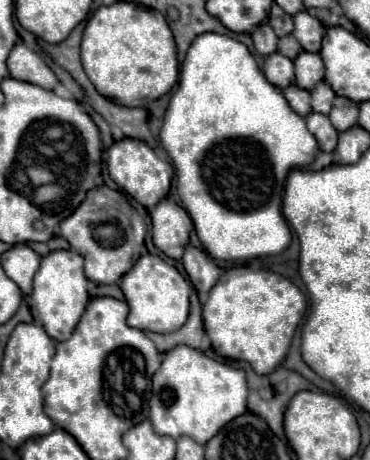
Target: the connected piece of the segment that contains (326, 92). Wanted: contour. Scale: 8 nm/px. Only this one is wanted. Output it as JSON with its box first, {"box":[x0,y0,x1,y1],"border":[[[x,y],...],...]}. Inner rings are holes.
{"box":[310,82,336,114],"border":[[[318,82],[314,90],[310,90],[312,94],[312,110],[320,112],[320,114],[328,114],[332,108],[332,102],[336,98],[334,90],[326,84],[326,82]]]}

